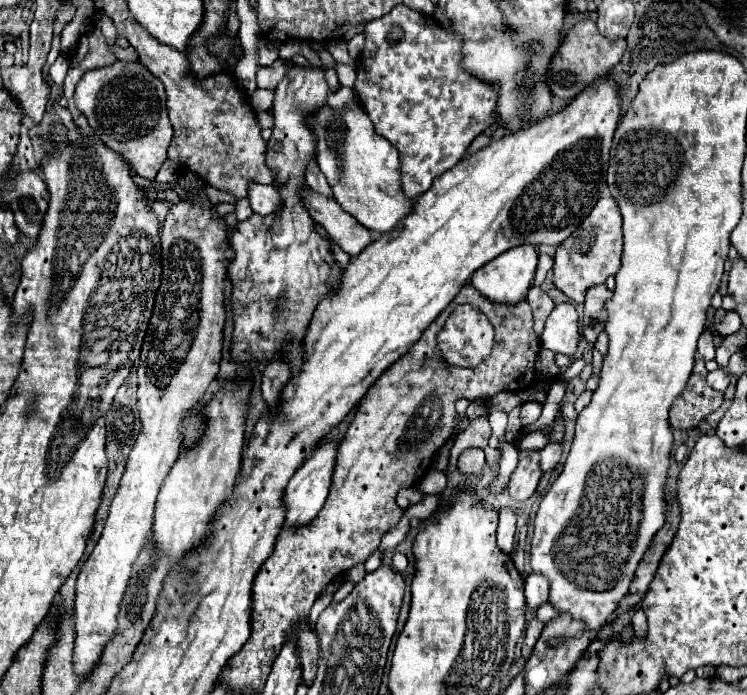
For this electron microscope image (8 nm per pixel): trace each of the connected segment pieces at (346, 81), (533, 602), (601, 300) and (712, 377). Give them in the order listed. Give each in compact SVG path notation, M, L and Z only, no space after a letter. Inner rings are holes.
M334 62L334 68L338 72L338 80L342 86L346 88L352 88L354 86L354 80L356 80L356 70L352 64L342 64L342 62Z
M530 574L526 580L526 602L532 610L542 606L548 600L548 580L540 574Z
M596 286L588 290L586 302L584 302L584 314L582 314L582 328L584 338L594 344L598 340L598 334L604 330L606 324L606 308L604 304L612 298L612 292L606 290L606 286Z
M716 368L714 372L708 372L708 384L710 384L714 390L724 392L726 386L728 386L728 372L726 372L724 368Z

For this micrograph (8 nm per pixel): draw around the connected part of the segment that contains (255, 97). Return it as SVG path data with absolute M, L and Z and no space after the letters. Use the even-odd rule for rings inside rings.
M256 88L250 96L250 104L254 110L270 110L274 102L274 90L270 88Z

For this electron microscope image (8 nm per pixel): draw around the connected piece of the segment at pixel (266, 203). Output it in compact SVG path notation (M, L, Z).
M250 184L248 198L254 214L260 214L260 216L268 216L270 212L276 212L276 208L280 206L280 192L274 186Z

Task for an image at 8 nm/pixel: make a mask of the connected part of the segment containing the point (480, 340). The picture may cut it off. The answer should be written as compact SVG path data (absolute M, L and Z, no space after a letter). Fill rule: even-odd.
M469 304L457 306L438 334L438 350L444 352L446 360L458 367L474 367L490 354L494 345L494 328L490 320Z

